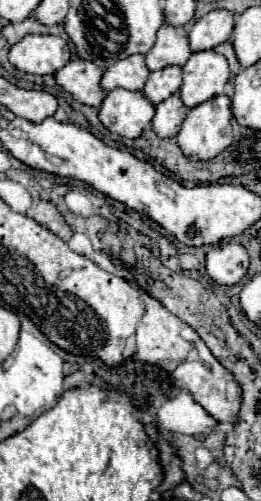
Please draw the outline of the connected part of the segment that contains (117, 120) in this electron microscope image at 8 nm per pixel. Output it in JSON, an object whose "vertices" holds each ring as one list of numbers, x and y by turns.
{"vertices":[[117,88,107,92,99,118,111,132,125,138,139,138,145,128,151,126,155,114,155,104,141,92,131,92]]}

